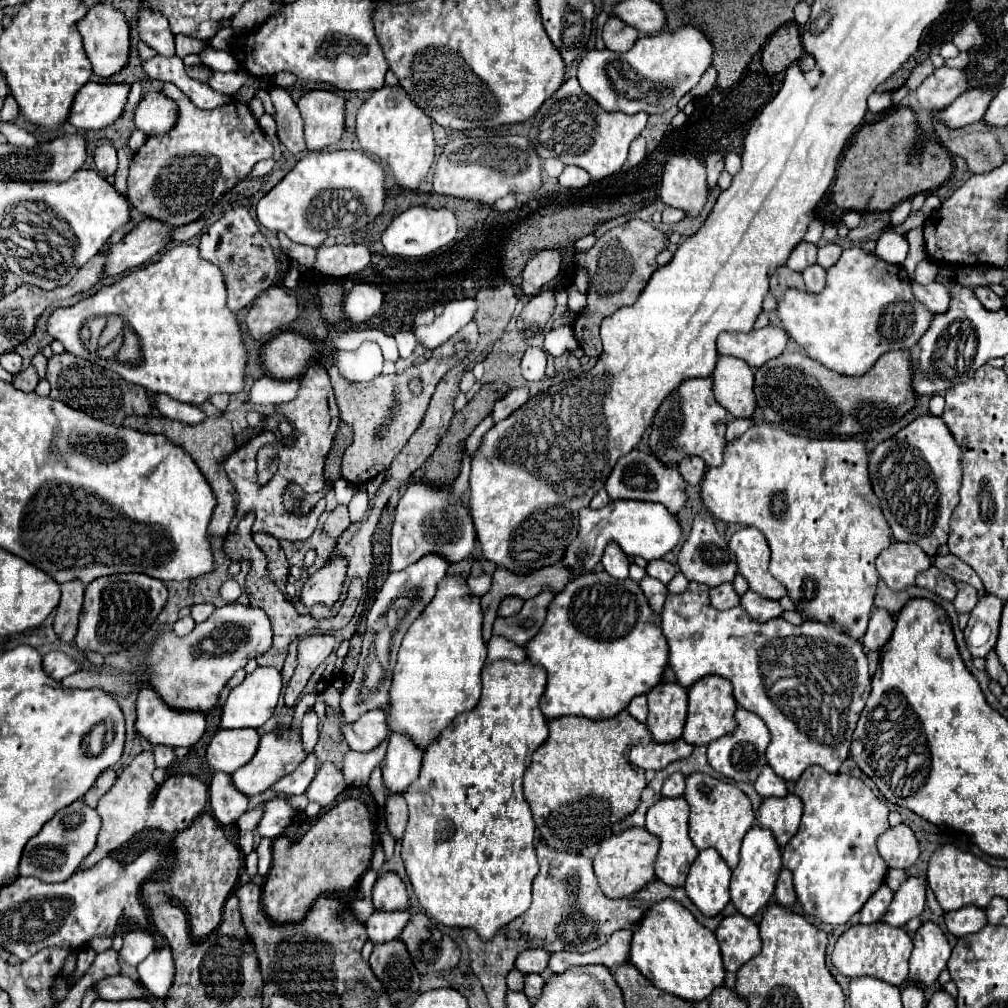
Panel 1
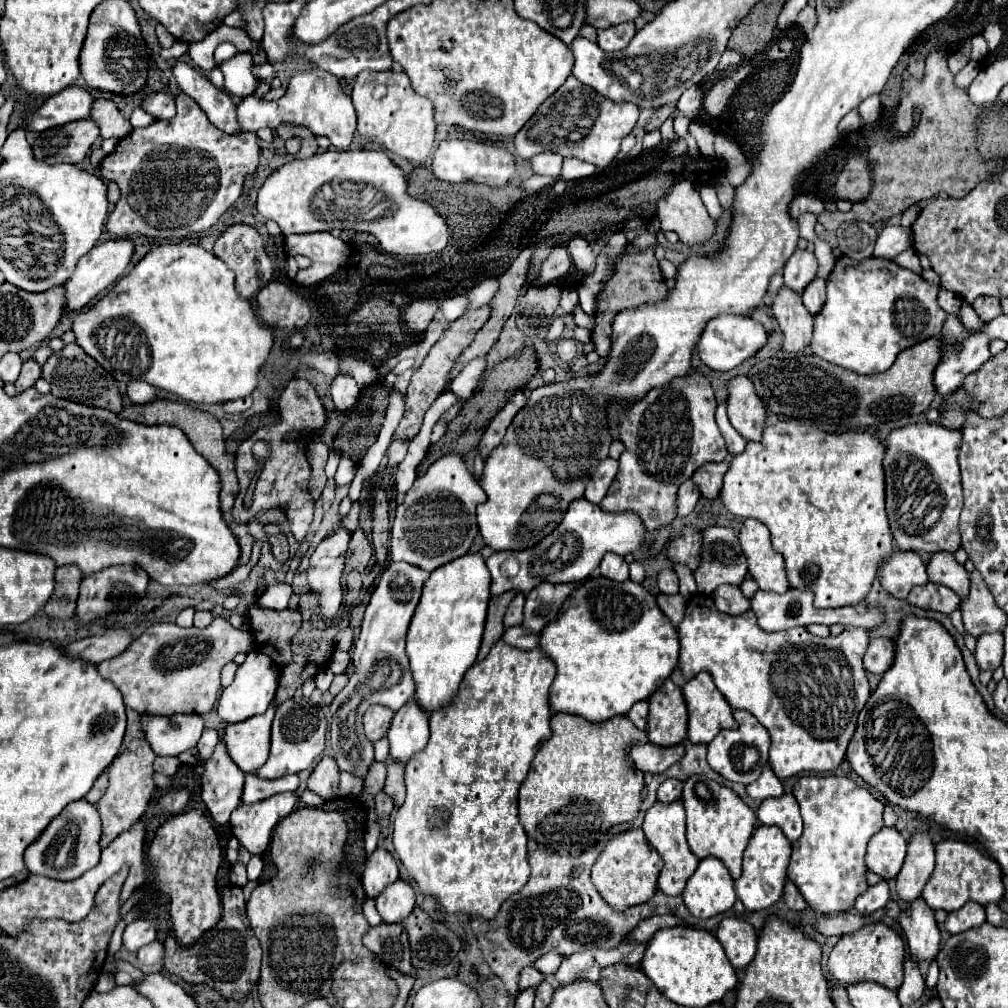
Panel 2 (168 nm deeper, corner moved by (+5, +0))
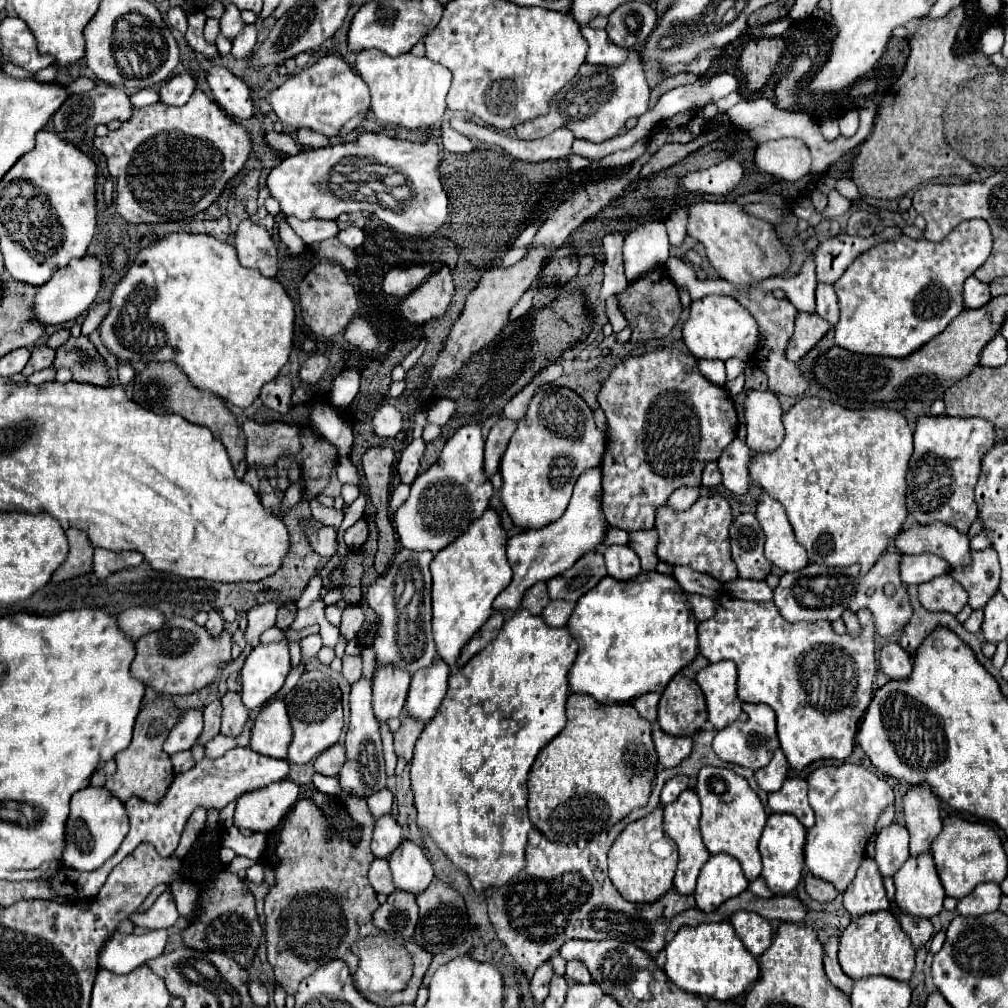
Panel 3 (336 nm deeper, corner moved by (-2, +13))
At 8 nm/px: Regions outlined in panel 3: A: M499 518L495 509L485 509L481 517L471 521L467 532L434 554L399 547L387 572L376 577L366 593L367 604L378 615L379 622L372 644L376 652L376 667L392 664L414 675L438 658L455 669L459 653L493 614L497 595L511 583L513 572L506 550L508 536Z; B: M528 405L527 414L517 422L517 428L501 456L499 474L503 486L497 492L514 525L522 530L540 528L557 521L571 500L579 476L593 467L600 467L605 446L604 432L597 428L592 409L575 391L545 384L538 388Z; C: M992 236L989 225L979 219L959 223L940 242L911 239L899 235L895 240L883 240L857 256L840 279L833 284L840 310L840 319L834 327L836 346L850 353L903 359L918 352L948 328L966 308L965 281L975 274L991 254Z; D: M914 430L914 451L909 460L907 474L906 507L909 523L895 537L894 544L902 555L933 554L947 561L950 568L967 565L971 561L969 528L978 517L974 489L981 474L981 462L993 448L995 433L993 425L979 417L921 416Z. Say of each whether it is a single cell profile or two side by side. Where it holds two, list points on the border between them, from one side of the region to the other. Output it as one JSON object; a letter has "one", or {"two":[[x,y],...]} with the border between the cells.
{"A":{"two":[[434,554],[429,564],[429,572],[431,575],[431,631],[436,657]]},"B":"one","C":"one","D":{"two":[[910,521],[915,520],[925,523],[940,520],[951,524],[966,534]]}}

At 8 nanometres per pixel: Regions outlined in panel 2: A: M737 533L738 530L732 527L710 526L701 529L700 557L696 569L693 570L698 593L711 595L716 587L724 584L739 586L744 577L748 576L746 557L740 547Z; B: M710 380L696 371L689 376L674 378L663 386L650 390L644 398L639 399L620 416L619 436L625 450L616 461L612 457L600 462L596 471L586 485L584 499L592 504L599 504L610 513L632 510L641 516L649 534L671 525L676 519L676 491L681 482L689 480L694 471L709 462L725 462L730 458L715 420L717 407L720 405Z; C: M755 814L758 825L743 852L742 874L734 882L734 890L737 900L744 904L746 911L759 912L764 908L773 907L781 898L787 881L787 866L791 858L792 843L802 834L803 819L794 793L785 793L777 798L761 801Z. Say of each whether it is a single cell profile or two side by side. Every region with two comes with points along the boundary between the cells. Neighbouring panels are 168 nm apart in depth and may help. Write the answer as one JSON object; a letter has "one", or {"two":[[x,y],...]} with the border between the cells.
{"A":"one","B":{"two":[[617,461],[618,467],[615,478],[599,504]]},"C":{"two":[[758,824],[775,825],[791,843]]}}

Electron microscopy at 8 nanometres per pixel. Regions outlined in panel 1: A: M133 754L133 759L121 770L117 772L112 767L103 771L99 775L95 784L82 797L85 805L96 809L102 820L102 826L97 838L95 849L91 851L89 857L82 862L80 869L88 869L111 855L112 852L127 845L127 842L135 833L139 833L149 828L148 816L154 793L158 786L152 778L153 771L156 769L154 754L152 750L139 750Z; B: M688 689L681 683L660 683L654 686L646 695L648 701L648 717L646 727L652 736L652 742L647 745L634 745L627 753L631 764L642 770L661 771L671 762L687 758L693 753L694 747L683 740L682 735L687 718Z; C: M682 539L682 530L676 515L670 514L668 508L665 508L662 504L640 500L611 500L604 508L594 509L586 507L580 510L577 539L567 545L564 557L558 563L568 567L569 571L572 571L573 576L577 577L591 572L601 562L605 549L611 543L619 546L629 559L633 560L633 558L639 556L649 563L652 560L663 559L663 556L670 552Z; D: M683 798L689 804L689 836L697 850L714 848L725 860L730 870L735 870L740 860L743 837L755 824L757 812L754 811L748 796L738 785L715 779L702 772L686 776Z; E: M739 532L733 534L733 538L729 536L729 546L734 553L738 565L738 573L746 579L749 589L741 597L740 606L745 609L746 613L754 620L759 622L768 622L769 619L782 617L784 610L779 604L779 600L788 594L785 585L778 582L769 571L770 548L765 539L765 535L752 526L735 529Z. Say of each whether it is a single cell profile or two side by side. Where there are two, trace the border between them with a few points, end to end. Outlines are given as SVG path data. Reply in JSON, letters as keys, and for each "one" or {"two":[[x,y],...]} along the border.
{"A":{"two":[[118,772],[110,788],[97,801],[96,808]]},"B":{"two":[[681,738],[666,742],[652,741]]},"C":"one","D":"one","E":{"two":[[749,589],[764,597],[778,600]]}}

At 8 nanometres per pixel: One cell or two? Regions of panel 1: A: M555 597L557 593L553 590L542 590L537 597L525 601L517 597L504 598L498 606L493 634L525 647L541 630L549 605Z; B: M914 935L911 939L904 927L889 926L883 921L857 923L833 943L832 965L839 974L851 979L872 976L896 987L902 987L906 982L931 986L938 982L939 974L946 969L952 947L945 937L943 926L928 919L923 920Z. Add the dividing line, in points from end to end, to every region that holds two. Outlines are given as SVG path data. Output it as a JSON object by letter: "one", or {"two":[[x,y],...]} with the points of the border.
{"A":{"two":[[524,601],[517,613],[506,617],[498,617]]},"B":{"two":[[912,939],[913,947],[908,959],[907,981]]}}

